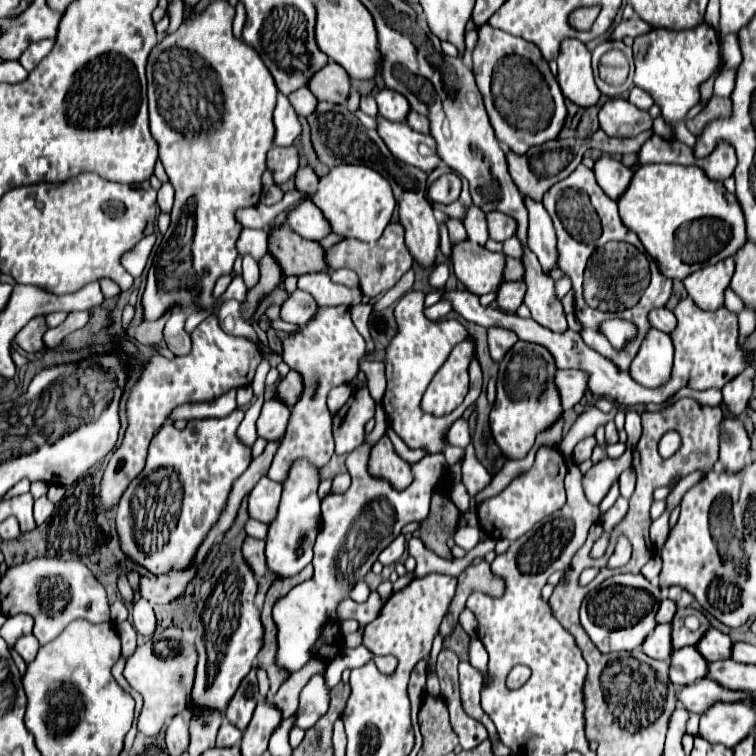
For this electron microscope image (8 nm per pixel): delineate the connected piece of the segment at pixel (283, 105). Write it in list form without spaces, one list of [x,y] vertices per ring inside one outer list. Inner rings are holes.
[[[278,93],[278,103],[274,109],[274,129],[276,129],[274,145],[278,147],[292,145],[302,131],[296,111],[290,107],[290,101],[282,93]]]

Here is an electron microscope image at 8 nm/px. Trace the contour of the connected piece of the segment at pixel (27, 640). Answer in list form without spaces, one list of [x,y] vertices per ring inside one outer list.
[[[30,633],[30,635],[24,635],[24,637],[20,637],[18,641],[16,641],[16,651],[22,655],[22,659],[26,661],[26,663],[30,663],[34,657],[36,657],[36,653],[38,653],[38,647],[40,647],[40,643],[38,643],[38,639]]]

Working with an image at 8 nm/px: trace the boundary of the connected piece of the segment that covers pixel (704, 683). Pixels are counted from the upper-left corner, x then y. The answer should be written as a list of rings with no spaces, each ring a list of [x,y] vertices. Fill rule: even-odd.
[[[700,679],[692,685],[680,687],[676,699],[688,711],[702,713],[702,707],[706,707],[706,703],[714,703],[714,699],[742,699],[742,693],[726,691],[724,687],[718,687],[718,683],[714,683],[712,679]]]

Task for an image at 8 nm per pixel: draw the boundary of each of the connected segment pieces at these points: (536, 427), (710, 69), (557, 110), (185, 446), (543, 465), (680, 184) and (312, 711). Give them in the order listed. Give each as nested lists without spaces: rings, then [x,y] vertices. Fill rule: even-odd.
[[[518,341],[500,361],[498,367],[498,395],[490,411],[490,429],[496,445],[510,459],[522,459],[532,449],[540,431],[550,427],[562,413],[558,389],[554,387],[554,359],[544,347]]]
[[[706,23],[694,29],[652,29],[634,39],[634,85],[648,91],[654,103],[662,109],[664,121],[674,123],[674,115],[686,115],[700,101],[700,85],[708,81],[720,67],[720,37]]]
[[[482,25],[478,37],[478,45],[472,53],[474,77],[502,147],[516,155],[524,155],[530,147],[556,139],[568,111],[558,81],[550,73],[538,47],[506,31],[494,29],[492,25]]]
[[[234,409],[228,417],[222,417],[222,419],[192,419],[192,421],[188,421],[188,425],[186,425],[184,431],[178,431],[172,423],[164,423],[164,425],[158,429],[158,433],[154,435],[154,439],[152,439],[152,443],[150,443],[150,449],[148,449],[146,467],[144,467],[142,473],[128,485],[128,489],[126,489],[126,493],[122,495],[122,499],[120,499],[120,503],[118,503],[118,509],[116,509],[116,523],[118,523],[118,535],[120,535],[122,551],[124,551],[134,563],[146,567],[152,575],[162,575],[162,571],[168,571],[168,569],[172,569],[172,567],[176,567],[176,569],[186,569],[186,567],[190,565],[192,557],[194,557],[194,551],[198,549],[198,543],[202,543],[202,539],[208,535],[212,523],[218,521],[218,515],[222,513],[222,503],[226,503],[226,495],[230,493],[230,487],[232,487],[234,479],[238,479],[238,475],[242,475],[242,471],[246,471],[246,467],[248,467],[250,461],[252,461],[252,459],[250,459],[250,449],[244,447],[244,445],[238,441],[238,437],[236,437],[236,429],[238,429],[238,425],[240,425],[242,419],[244,419],[244,411],[242,411],[242,409]],[[176,487],[182,487],[182,499],[180,499],[180,501],[168,501],[168,499],[176,499],[174,495],[166,495],[166,493],[178,493]]]
[[[542,445],[536,451],[536,461],[534,461],[532,469],[528,469],[520,477],[512,479],[512,483],[502,493],[498,493],[496,497],[484,499],[478,505],[480,529],[490,539],[516,541],[522,533],[526,533],[530,527],[534,527],[534,523],[542,521],[544,517],[548,517],[564,507],[564,503],[566,503],[566,495],[564,495],[566,471],[568,471],[568,467],[566,467],[562,453],[556,447]]]
[[[642,165],[632,175],[630,187],[620,195],[618,213],[622,223],[640,237],[646,253],[656,261],[658,271],[668,279],[684,279],[684,275],[732,257],[734,251],[738,251],[738,247],[746,241],[746,223],[736,197],[730,195],[722,183],[708,181],[704,171],[696,165]]]
[[[324,675],[312,677],[312,681],[308,681],[308,685],[300,693],[296,725],[302,729],[314,727],[316,721],[328,711],[328,703],[330,703],[330,695],[328,695],[328,687],[324,685]]]

